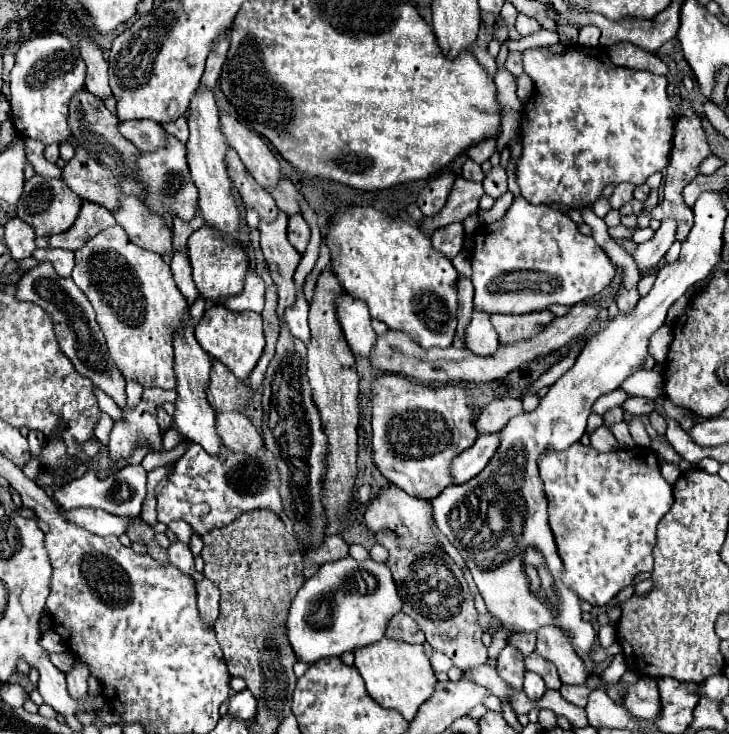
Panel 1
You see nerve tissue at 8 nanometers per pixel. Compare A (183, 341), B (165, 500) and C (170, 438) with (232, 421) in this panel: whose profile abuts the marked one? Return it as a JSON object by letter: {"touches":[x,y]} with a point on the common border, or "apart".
{"A":{"touches":[217,432]},"B":{"touches":[243,451]},"C":"apart"}

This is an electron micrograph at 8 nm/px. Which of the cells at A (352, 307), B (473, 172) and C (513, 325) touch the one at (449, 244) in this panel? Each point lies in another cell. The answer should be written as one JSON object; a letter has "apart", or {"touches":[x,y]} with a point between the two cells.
{"A":"apart","B":"apart","C":"apart"}

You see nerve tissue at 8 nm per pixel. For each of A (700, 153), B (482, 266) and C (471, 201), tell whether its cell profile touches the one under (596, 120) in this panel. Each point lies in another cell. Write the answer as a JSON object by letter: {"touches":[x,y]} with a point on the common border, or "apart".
{"A":{"touches":[672,144]},"B":{"touches":[542,202]},"C":"apart"}

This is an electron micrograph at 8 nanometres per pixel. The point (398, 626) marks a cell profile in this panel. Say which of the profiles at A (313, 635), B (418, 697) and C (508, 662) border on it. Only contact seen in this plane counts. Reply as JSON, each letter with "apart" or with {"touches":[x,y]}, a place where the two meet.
{"A":{"touches":[389,621]},"B":{"touches":[402,640]},"C":"apart"}

